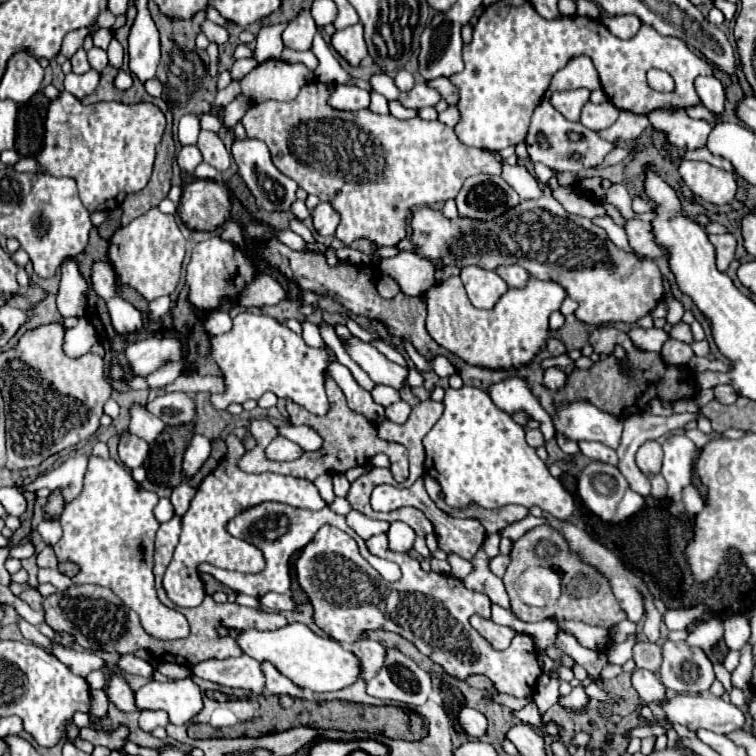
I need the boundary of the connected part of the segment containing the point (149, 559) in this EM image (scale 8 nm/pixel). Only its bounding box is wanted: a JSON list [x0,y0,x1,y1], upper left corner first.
[53,458,189,640]

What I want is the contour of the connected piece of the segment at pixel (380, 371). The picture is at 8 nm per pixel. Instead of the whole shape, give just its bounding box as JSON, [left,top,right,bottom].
[345,336,407,390]

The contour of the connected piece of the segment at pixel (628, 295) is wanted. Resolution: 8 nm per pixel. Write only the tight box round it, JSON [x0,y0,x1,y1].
[411,188,665,326]

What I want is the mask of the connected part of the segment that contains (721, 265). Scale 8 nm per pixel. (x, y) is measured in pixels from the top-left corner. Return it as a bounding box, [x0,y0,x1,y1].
[709,234,737,272]

